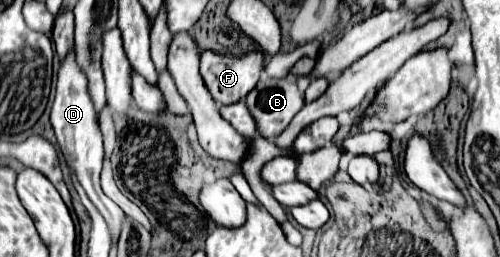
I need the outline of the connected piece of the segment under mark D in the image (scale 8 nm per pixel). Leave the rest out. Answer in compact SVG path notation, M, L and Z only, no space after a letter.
M74 46L70 48L70 52L60 62L58 82L56 82L56 98L54 98L54 104L52 104L50 122L54 126L54 132L56 132L60 150L64 152L66 162L72 168L76 168L78 180L84 186L88 198L96 204L100 214L106 218L106 222L110 226L110 232L112 232L112 238L118 240L118 224L122 224L124 212L108 196L104 196L104 192L100 188L100 170L102 170L102 158L104 158L102 132L100 132L98 122L96 122L94 102L88 94L88 78L86 78L86 72L82 70L82 66L76 62Z

